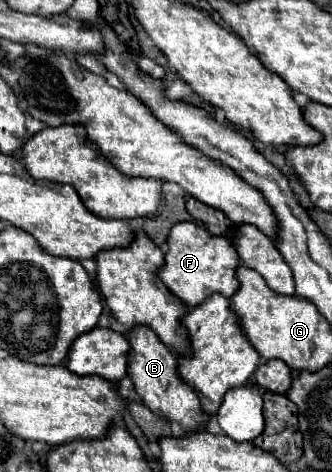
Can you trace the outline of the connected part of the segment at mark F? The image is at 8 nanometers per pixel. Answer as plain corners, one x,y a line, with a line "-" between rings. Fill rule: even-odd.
180,222
170,230
168,252
164,254
164,264
158,270
158,278
186,306
194,308
216,292
226,298
234,296
238,290
238,280
234,274
238,264
238,254
228,238
212,236
208,230
196,226
194,222

